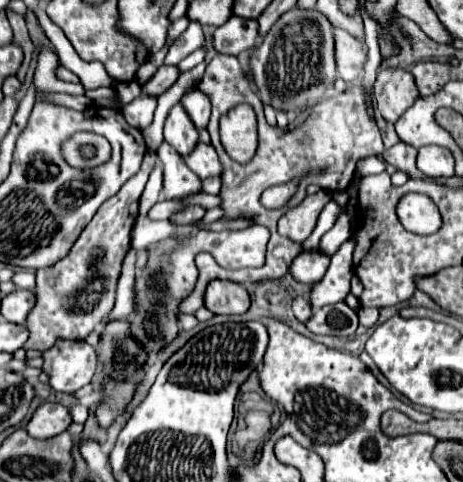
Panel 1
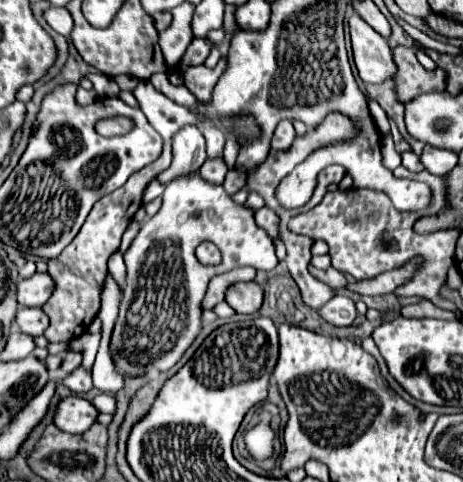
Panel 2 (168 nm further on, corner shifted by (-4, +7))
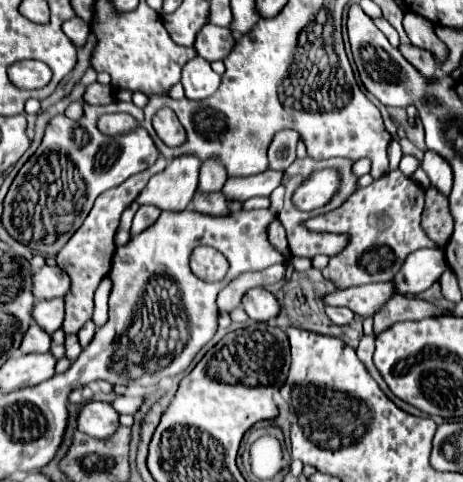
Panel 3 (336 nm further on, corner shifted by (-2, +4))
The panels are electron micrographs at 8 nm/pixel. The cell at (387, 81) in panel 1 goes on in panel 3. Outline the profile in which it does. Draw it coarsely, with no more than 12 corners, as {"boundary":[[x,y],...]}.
{"boundary":[[400,45],[400,53],[420,71],[430,77],[436,61],[428,51],[414,45]]}

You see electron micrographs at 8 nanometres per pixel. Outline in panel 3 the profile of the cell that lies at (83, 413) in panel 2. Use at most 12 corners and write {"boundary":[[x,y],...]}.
{"boundary":[[88,401],[76,417],[78,431],[104,439],[118,429],[118,413]]}

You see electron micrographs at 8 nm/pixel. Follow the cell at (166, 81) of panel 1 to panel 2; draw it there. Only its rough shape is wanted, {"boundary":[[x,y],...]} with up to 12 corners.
{"boundary":[[194,38],[182,56],[180,68],[204,64],[214,44]]}

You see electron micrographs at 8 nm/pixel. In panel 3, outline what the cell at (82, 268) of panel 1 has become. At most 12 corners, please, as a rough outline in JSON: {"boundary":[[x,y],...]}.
{"boundary":[[160,157],[104,191],[56,255],[70,277],[62,331],[92,317],[108,275],[120,215],[168,165]]}

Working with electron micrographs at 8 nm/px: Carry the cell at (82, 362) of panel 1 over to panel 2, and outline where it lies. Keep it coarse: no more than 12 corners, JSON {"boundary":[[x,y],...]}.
{"boundary":[[76,368],[62,380],[74,394],[92,390],[92,376]]}

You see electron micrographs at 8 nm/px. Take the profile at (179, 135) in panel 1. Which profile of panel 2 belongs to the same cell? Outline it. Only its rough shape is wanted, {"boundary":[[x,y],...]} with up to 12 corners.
{"boundary":[[198,128],[174,136],[172,164],[156,176],[164,186],[198,172],[206,144]]}

